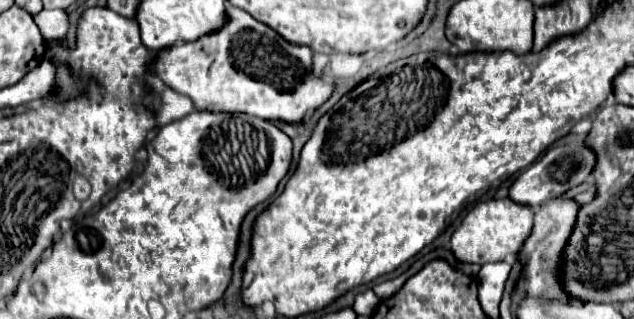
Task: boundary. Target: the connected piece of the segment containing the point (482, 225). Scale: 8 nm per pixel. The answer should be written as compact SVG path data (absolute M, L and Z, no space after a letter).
M489 199L477 203L451 235L451 251L461 263L493 263L513 259L533 229L533 209L511 199Z

